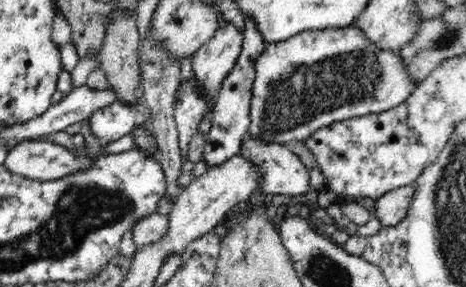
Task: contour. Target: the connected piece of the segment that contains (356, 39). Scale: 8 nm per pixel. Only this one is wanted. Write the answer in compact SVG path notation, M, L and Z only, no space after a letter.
M354 26L303 31L285 42L267 43L255 70L249 133L284 146L293 139L303 143L313 131L331 123L398 107L419 83L409 74L399 50L377 48Z

